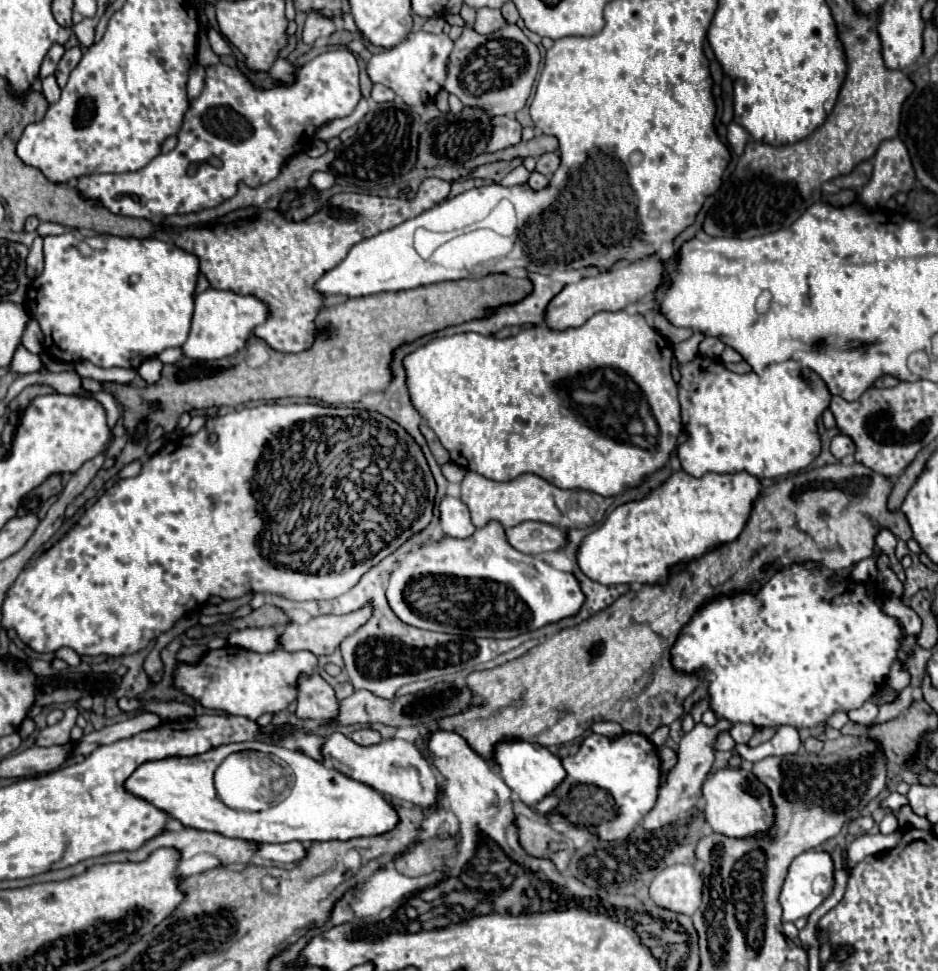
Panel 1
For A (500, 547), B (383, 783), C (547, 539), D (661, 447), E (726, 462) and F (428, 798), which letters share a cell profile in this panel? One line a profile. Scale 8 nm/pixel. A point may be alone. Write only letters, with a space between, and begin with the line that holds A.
A
B F
C
D
E

